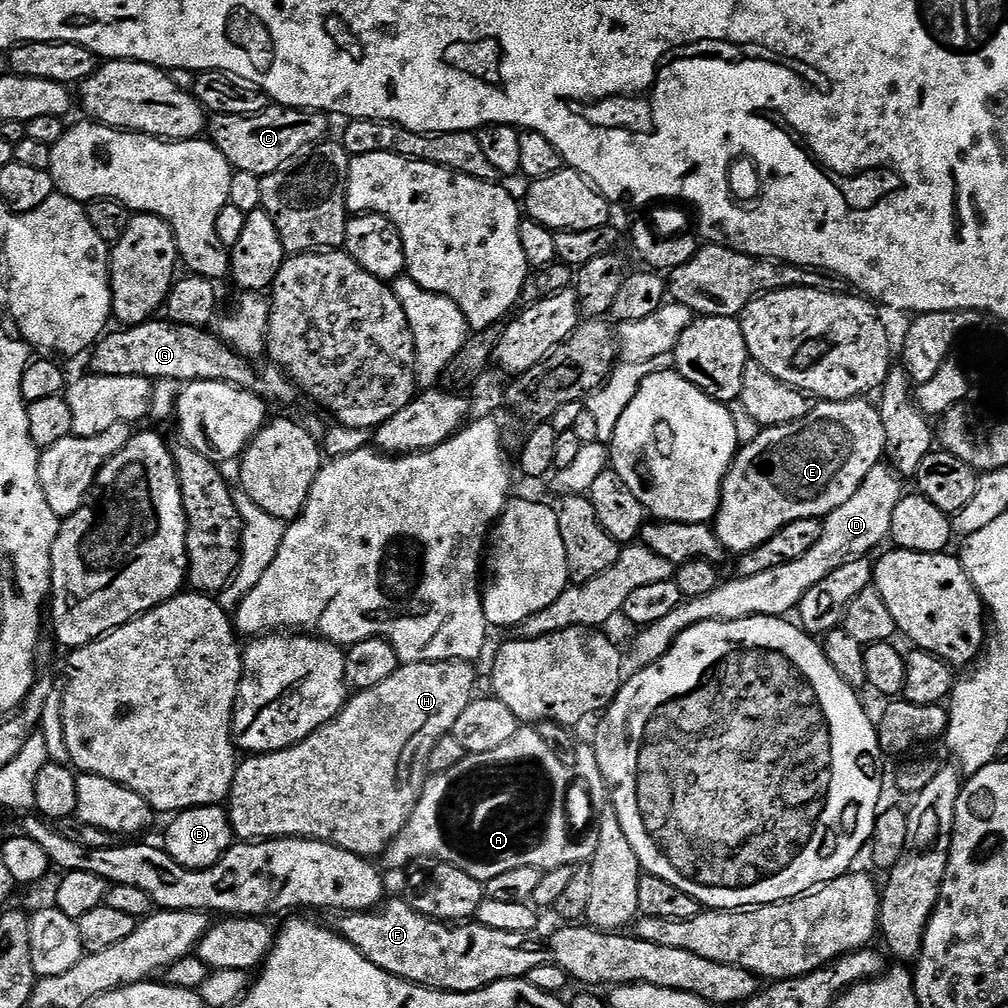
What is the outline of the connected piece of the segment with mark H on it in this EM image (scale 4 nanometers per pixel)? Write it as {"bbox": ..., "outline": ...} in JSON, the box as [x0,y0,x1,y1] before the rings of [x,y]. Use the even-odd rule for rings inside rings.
{"bbox":[226,660,473,858],"outline":[[[447,660],[446,662],[418,662],[417,664],[400,664],[384,682],[378,682],[378,686],[365,688],[357,691],[356,696],[347,701],[340,713],[327,724],[322,725],[314,734],[306,739],[299,740],[289,748],[283,748],[277,752],[266,752],[263,754],[252,754],[247,757],[244,765],[237,767],[232,773],[232,787],[228,790],[226,801],[226,813],[228,822],[233,833],[241,841],[251,842],[254,840],[274,840],[277,836],[299,836],[301,838],[315,838],[324,840],[327,844],[333,844],[342,850],[353,852],[365,858],[379,857],[385,848],[392,842],[396,835],[404,827],[409,812],[416,799],[416,788],[412,786],[412,770],[418,754],[413,744],[419,737],[426,738],[429,742],[447,735],[456,721],[458,714],[468,705],[473,697],[472,692],[472,668],[471,663],[463,660]]]}

